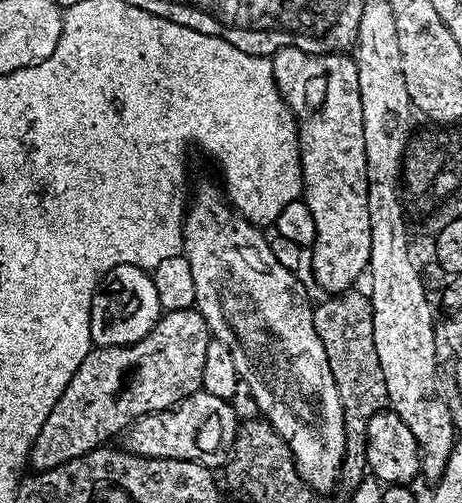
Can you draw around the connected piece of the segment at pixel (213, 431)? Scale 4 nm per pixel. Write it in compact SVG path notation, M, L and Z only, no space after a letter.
M201 388L176 406L133 422L122 441L129 454L139 454L141 458L173 458L220 468L232 457L237 429L238 421L231 401L210 396L210 392Z

